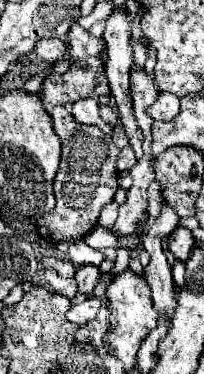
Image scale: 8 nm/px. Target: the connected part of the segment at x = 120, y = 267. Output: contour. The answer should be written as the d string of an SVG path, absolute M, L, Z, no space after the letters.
M117 248L116 249L116 260L113 268L108 273L109 280L111 281L117 274L123 272L128 268L129 258L132 250L128 248Z

